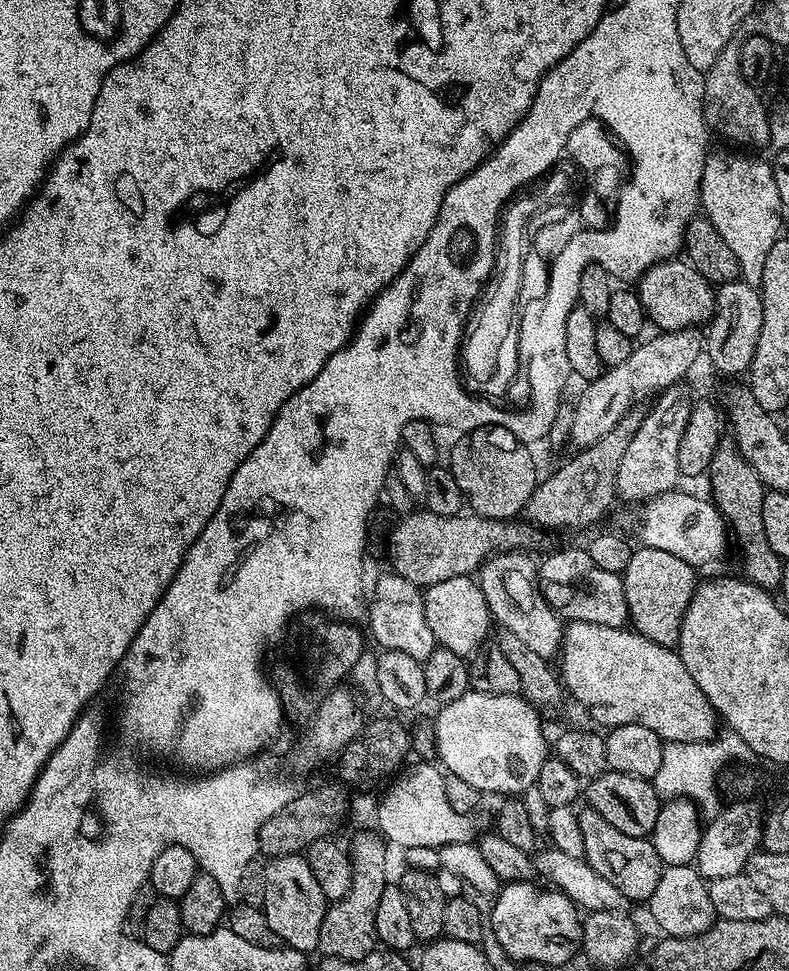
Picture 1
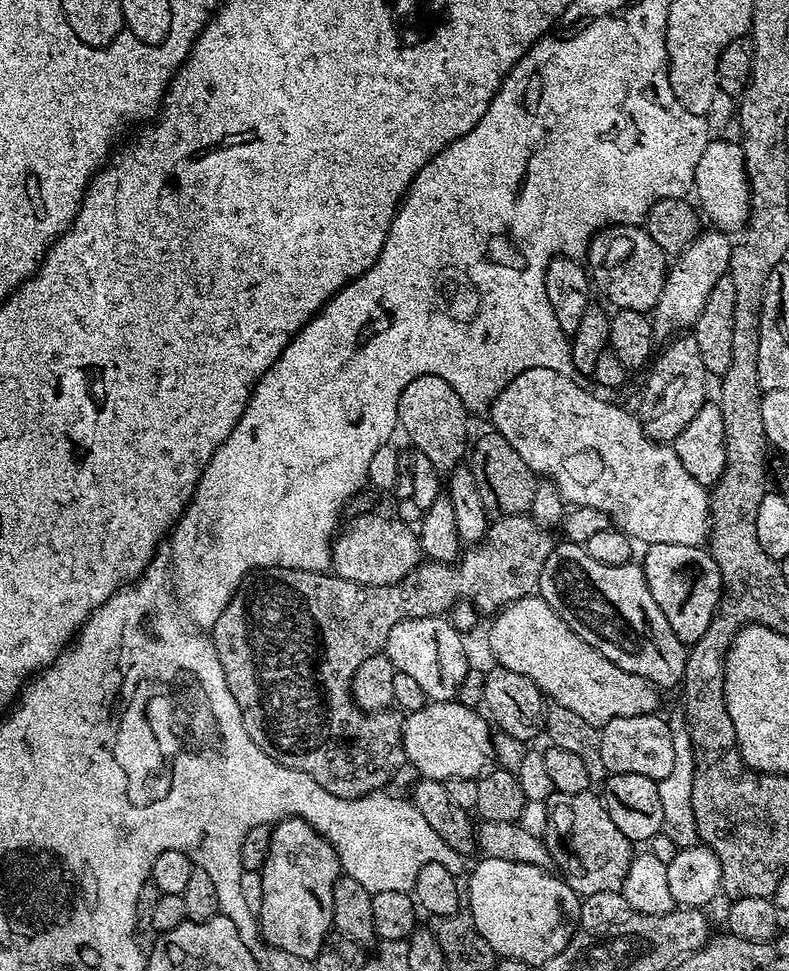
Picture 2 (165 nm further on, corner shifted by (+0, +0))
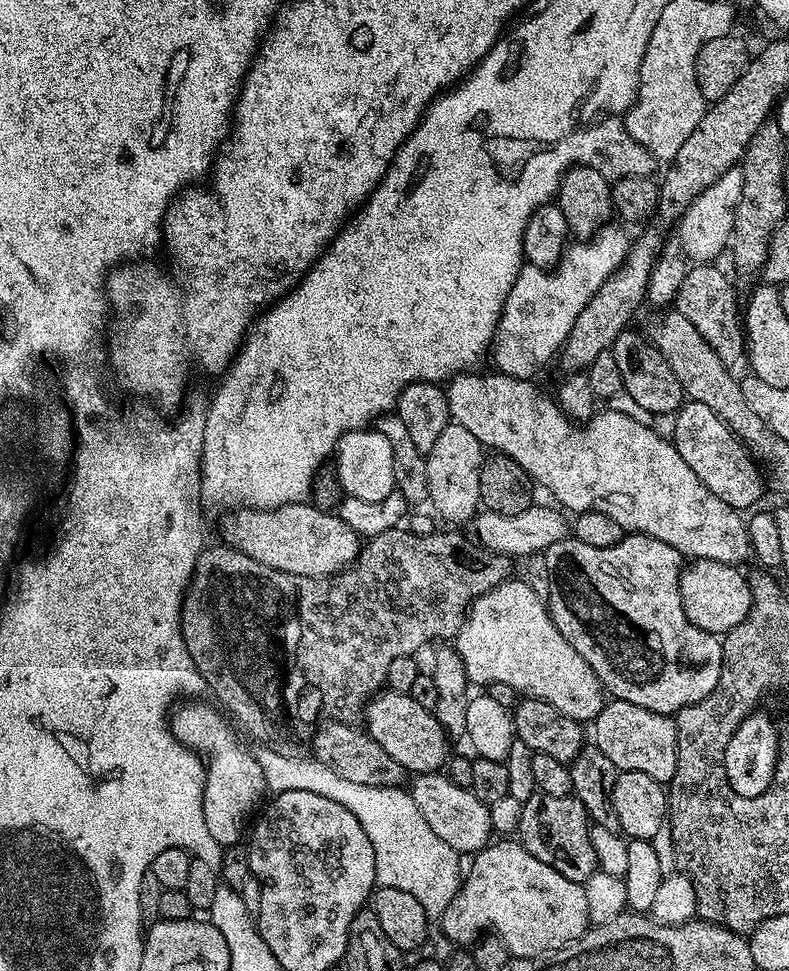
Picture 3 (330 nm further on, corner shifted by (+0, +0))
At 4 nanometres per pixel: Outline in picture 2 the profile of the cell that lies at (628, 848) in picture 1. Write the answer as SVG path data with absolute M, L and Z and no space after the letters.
M579 792L573 796L561 795L560 801L555 805L551 805L548 813L548 832L543 836L544 845L548 848L548 855L553 865L557 864L559 875L562 877L564 883L569 884L572 887L573 892L577 896L583 898L590 894L602 894L603 892L618 892L624 887L624 879L626 878L626 870L630 870L630 862L634 855L634 844L633 841L626 838L626 834L622 834L622 830L618 830L618 826L614 826L614 822L610 818L610 814L604 808L601 797L599 795L592 796L588 792Z

